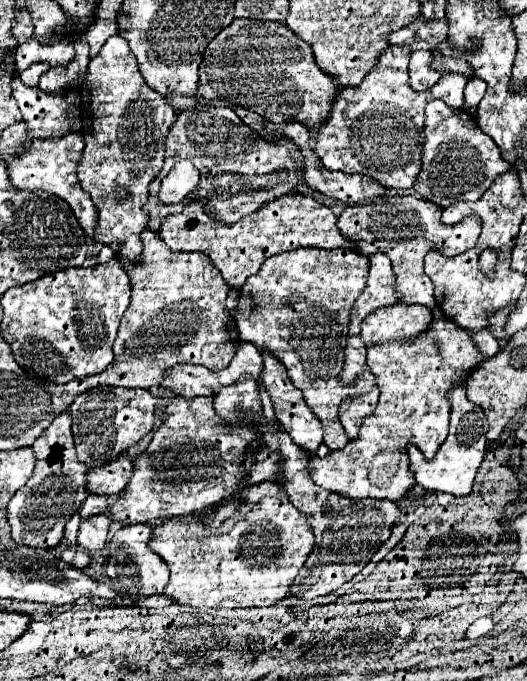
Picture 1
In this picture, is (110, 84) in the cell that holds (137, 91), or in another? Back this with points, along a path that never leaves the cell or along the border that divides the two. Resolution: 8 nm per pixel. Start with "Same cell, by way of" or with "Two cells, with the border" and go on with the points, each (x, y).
Same cell, by way of (122, 89)

